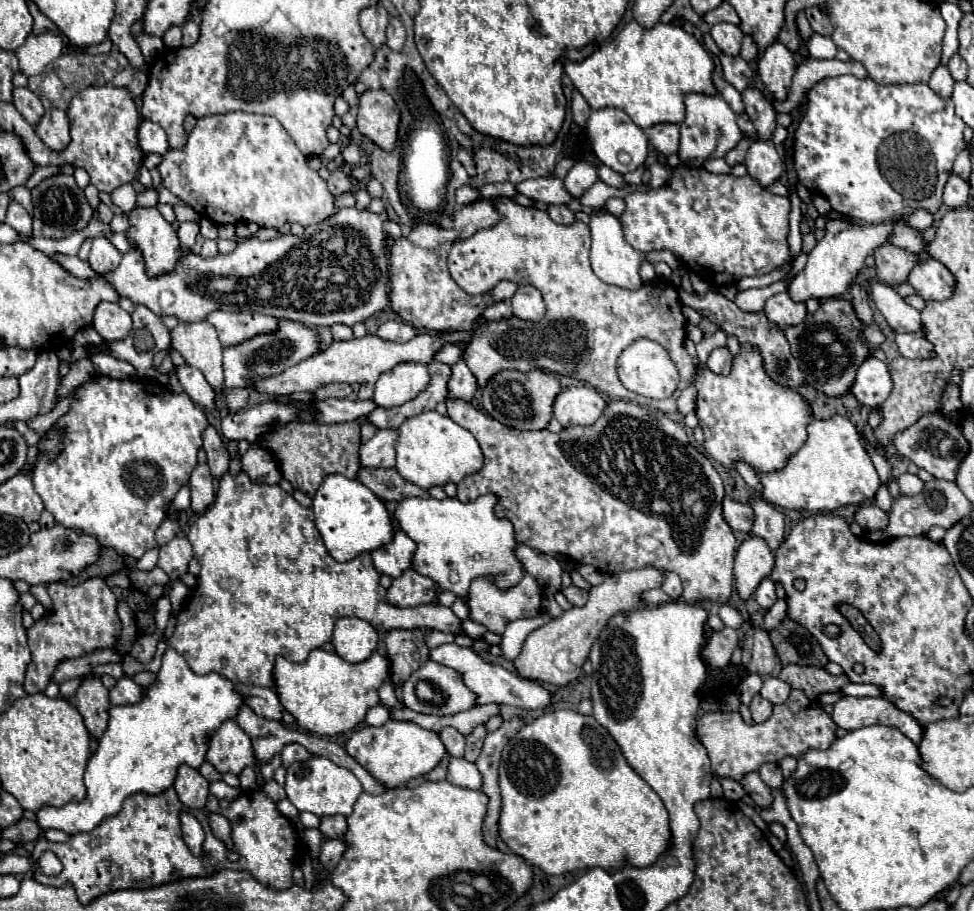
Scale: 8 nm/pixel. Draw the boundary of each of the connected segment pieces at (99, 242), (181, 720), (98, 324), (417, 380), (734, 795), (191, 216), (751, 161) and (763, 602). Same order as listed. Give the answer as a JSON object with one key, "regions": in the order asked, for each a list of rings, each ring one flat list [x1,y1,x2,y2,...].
{"regions":[[[101,236,101,238,93,240,93,248,91,248,91,254,89,254,89,264,95,272,111,272,121,262,121,256,123,254,111,244,111,240]],[[167,648,157,678,145,688,141,702,111,706,109,726,85,770,85,800,69,802,61,808,45,806,37,812,37,822,45,830,57,828,69,834,81,834,99,826,103,818,115,816,127,796,135,792,163,792,173,784,181,764,199,768,205,762,209,738,221,722,235,718,241,706,243,696,235,692,231,680,215,672,199,676,189,668,181,654]],[[101,302,95,310,93,328,107,340,117,342,123,340,131,330,131,314,127,314,119,304]],[[397,364,397,368,379,376,371,400,381,408,401,406,413,400,425,384,429,384,429,370,425,364]],[[719,780,721,786,723,786,723,796,727,800,733,800,733,802,739,802,743,796,745,796,745,790,741,784,737,784,735,780]],[[175,206,175,214,177,214,177,220,179,222,185,222,185,220,199,222,199,218,201,218,191,206]],[[755,140,747,150,745,168,753,180,757,180,763,188,769,188,779,180,783,172,783,160,777,154,775,146,763,140]],[[765,578,765,580,759,584,757,592,755,592,755,600,757,600,757,604,759,604,763,610,769,610,769,608,775,604,775,600,777,600,777,596,775,596,775,582,769,580,769,578]]]}

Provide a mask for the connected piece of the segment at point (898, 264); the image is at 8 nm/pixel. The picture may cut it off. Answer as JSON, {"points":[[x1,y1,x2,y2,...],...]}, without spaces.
{"points":[[893,244,877,248,874,259,879,268,879,280,883,280,889,286,907,282,905,276,909,274,909,268,913,268,913,264,917,262,917,256,913,252,897,248]]}

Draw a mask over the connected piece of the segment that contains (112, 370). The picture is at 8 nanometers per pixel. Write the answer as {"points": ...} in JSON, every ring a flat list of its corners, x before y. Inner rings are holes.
{"points":[[97,352,97,354,91,354,91,362,95,366,97,372,109,376,109,378,133,378,135,376,135,368,129,364,129,362,123,362,123,360,115,360,111,354,107,352]]}

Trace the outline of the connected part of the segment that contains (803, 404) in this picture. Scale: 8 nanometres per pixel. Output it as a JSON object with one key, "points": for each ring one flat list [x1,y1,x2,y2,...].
{"points":[[741,344,739,354,733,358,733,368,727,376,711,372,707,366,695,366,693,386,697,390,697,408,695,414,699,418,699,426,705,432,705,450,727,470,733,470,737,462,751,464,751,468,759,472,777,472,785,468,789,458,805,444,807,426,813,422,809,402,793,388,775,382,765,374,763,356,753,344]]}

